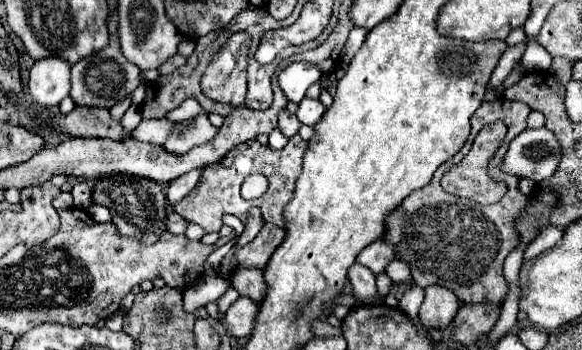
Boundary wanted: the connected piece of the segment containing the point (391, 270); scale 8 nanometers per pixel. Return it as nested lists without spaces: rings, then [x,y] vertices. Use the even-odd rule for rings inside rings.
[[[394,259],[394,261],[386,267],[386,275],[388,275],[394,283],[402,283],[402,281],[406,281],[406,279],[410,277],[410,269],[408,269],[408,265],[406,265],[404,261]]]

